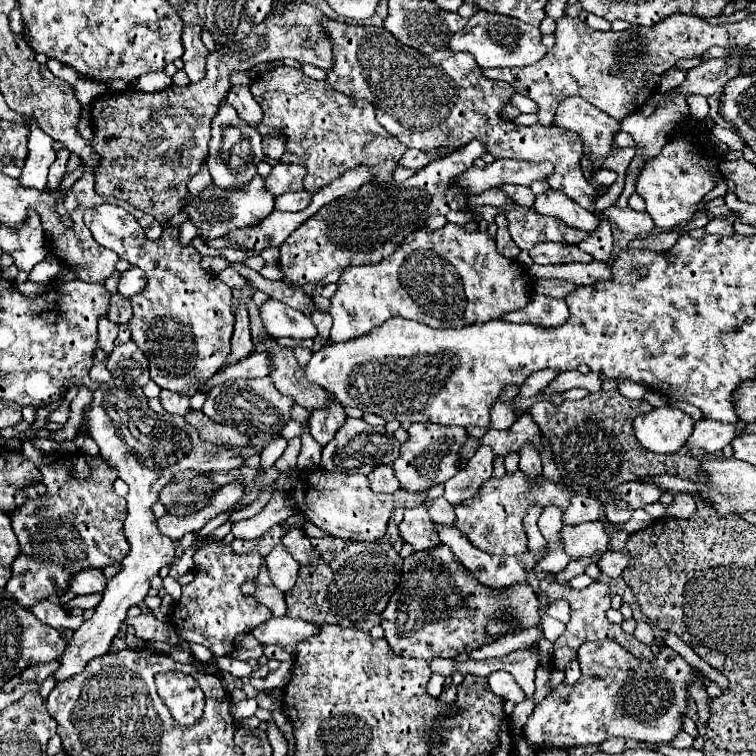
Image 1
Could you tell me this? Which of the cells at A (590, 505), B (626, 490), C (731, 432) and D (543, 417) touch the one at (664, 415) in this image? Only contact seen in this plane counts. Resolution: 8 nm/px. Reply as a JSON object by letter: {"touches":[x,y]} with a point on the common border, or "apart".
{"A":"apart","B":"apart","C":{"touches":[690,434]},"D":{"touches":[641,443]}}

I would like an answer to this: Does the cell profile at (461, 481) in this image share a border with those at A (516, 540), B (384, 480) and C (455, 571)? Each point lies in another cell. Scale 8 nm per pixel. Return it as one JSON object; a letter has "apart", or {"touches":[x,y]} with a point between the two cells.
{"A":{"touches":[476,494]},"B":"apart","C":"apart"}

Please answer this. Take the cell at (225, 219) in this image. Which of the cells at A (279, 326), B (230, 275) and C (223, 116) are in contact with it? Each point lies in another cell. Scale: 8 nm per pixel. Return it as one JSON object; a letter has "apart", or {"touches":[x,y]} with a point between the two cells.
{"A":"apart","B":"apart","C":{"touches":[233,186]}}

